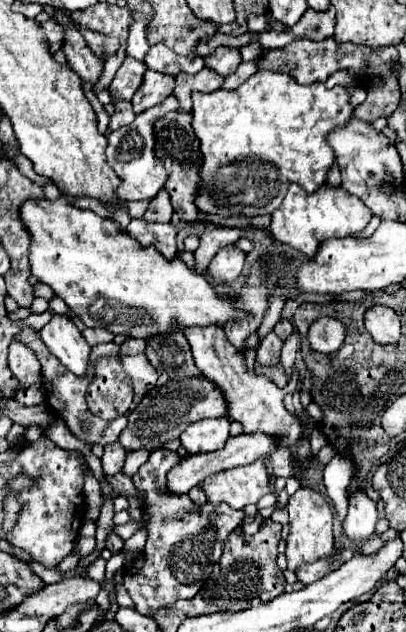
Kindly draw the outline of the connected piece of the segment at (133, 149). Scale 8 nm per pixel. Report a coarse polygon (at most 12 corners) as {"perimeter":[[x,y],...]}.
{"perimeter":[[179,101],[139,113],[109,135],[121,201],[153,199],[167,181],[155,159],[153,123]]}

